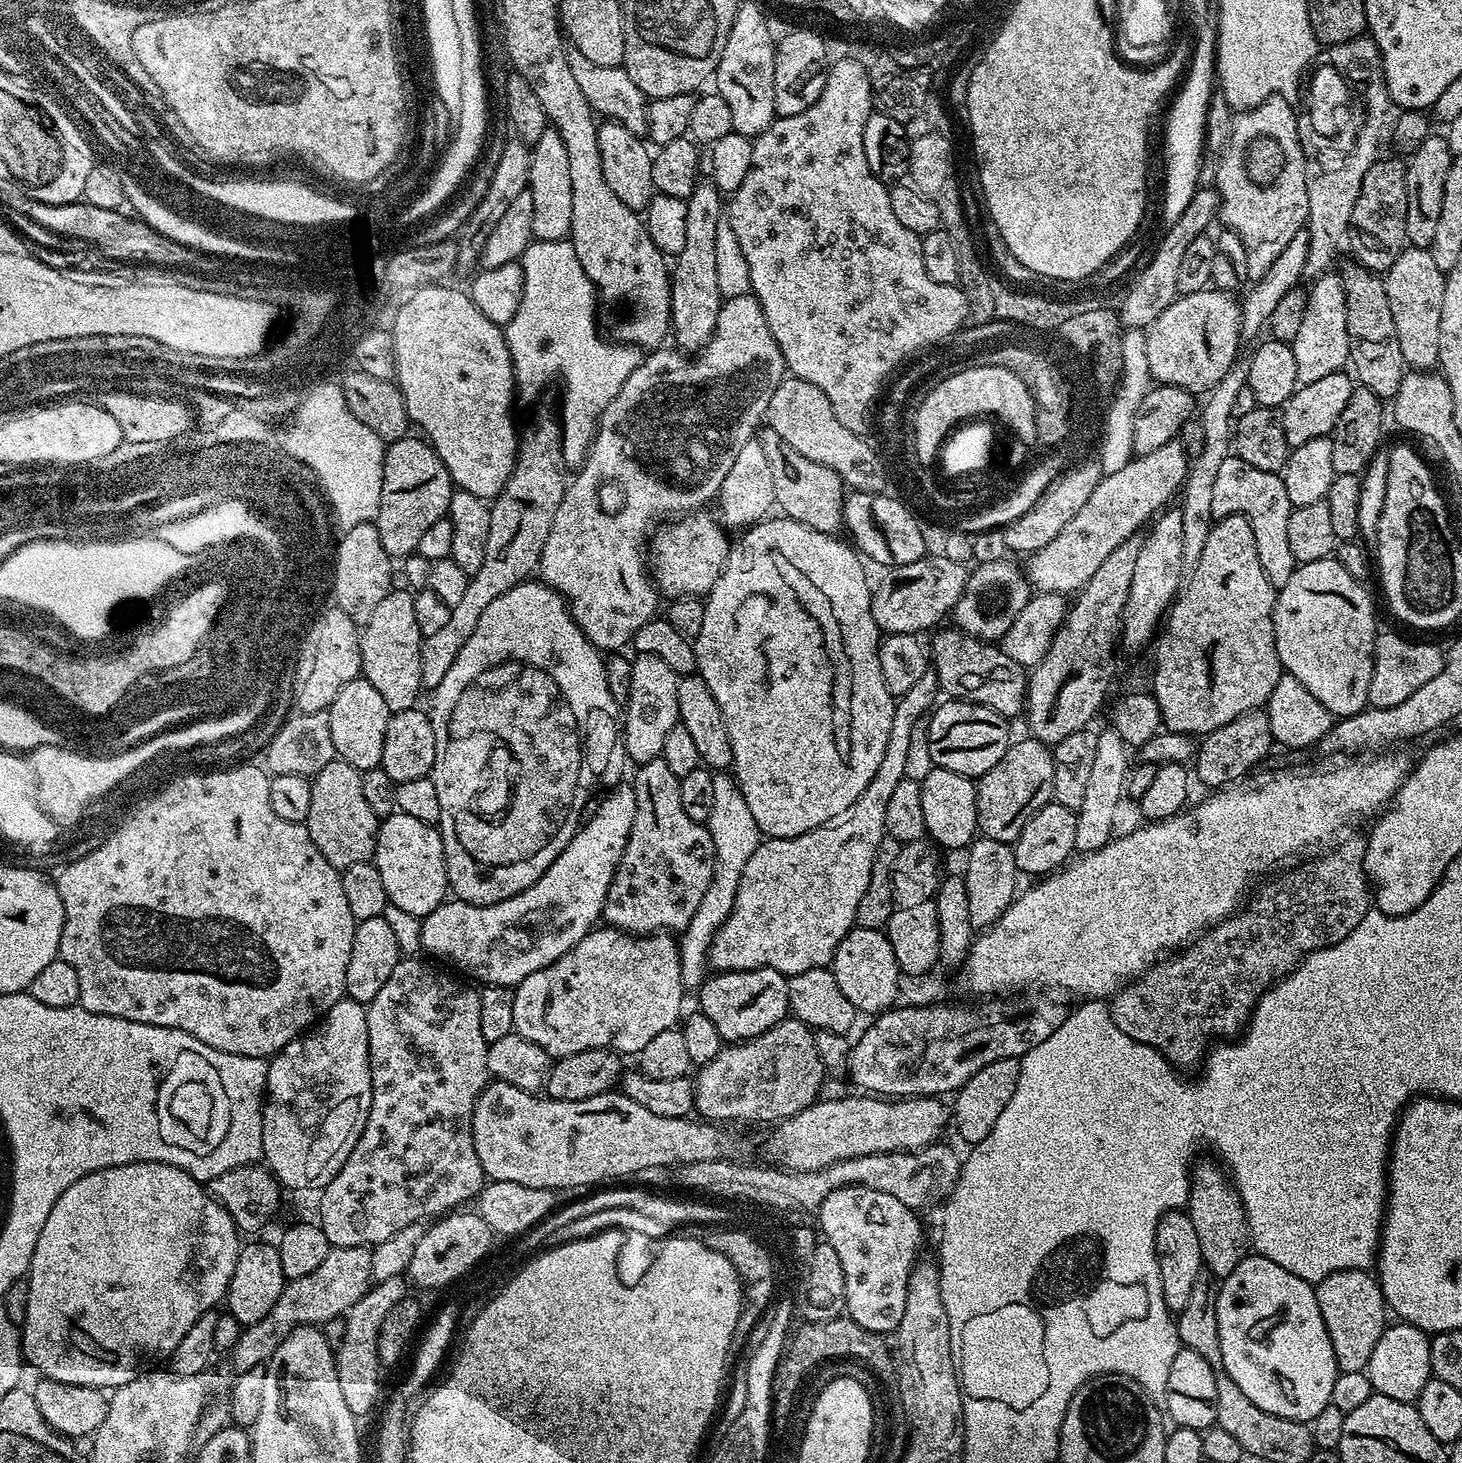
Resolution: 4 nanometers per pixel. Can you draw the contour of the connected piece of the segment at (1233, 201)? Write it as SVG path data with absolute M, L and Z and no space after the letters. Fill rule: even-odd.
M1281 96L1266 98L1258 106L1243 109L1233 119L1232 133L1228 145L1219 153L1220 165L1216 168L1214 187L1220 193L1220 210L1218 220L1227 231L1237 232L1244 238L1246 246L1246 262L1248 268L1263 270L1282 254L1286 242L1294 238L1305 227L1308 219L1308 203L1306 202L1306 170L1302 146L1298 138L1297 109Z

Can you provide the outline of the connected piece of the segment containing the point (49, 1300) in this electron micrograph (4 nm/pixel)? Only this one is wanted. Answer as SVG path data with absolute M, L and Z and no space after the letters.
M138 1162L110 1166L106 1170L98 1170L94 1174L86 1174L86 1178L78 1178L74 1186L62 1193L62 1198L54 1202L54 1210L50 1210L50 1218L46 1218L46 1226L42 1226L42 1234L38 1234L38 1242L34 1246L32 1261L26 1273L28 1282L28 1305L26 1318L22 1325L22 1356L40 1371L45 1380L53 1380L59 1384L74 1386L90 1386L101 1390L115 1390L126 1382L138 1378L141 1372L147 1372L159 1360L167 1361L172 1355L174 1346L182 1342L186 1330L202 1318L204 1312L211 1312L216 1303L223 1301L228 1294L230 1278L234 1274L234 1266L238 1262L238 1254L242 1247L242 1236L230 1214L224 1209L216 1197L206 1191L201 1181L193 1178L189 1172L178 1166L159 1164L158 1162Z

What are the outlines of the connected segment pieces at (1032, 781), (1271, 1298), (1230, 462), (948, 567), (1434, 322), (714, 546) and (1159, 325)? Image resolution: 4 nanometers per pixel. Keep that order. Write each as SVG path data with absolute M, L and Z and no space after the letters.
M1027 738L1009 743L1006 754L976 784L976 826L980 836L989 836L998 842L1015 844L1022 826L1042 806L1053 799L1052 775L1054 762L1052 748L1038 739Z
M1249 1254L1242 1258L1242 1262L1238 1262L1238 1266L1234 1266L1231 1274L1223 1277L1216 1293L1216 1305L1218 1306L1218 1338L1222 1342L1222 1368L1230 1378L1234 1378L1234 1382L1238 1382L1242 1394L1246 1394L1246 1398L1250 1398L1250 1402L1254 1402L1254 1406L1258 1406L1270 1416L1310 1422L1315 1416L1322 1414L1324 1407L1331 1403L1331 1390L1334 1387L1338 1371L1330 1335L1327 1333L1322 1313L1318 1308L1315 1287L1308 1281L1298 1278L1298 1274L1290 1274L1290 1270L1282 1270L1282 1266L1278 1266L1278 1262L1270 1262L1270 1258L1259 1254Z
M1230 454L1215 477L1211 509L1216 518L1237 514L1246 517L1254 530L1258 558L1262 562L1262 570L1266 570L1266 578L1270 578L1277 590L1290 582L1290 574L1296 572L1298 565L1288 540L1293 506L1286 494L1283 475L1258 470L1258 466L1250 466L1250 462L1242 462L1240 456Z
M925 554L918 562L902 564L891 569L892 577L884 580L875 589L872 598L872 613L874 622L879 626L881 633L891 634L893 632L910 632L913 634L924 634L927 628L935 629L944 615L955 609L956 603L962 598L964 587L968 585L970 575L969 569L958 562L950 562L943 554Z
M1405 246L1394 261L1394 266L1383 273L1386 299L1390 302L1390 314L1398 334L1398 346L1402 346L1402 358L1409 369L1432 370L1438 365L1438 330L1442 323L1445 275L1438 270L1429 249L1411 246Z
M697 510L657 527L652 533L650 575L663 595L665 592L669 598L700 598L720 577L724 561L728 559L730 539L723 523L713 513L712 516L708 510Z
M1205 290L1177 295L1176 300L1146 331L1146 362L1157 385L1185 388L1193 394L1207 394L1222 378L1241 351L1242 308L1223 290Z

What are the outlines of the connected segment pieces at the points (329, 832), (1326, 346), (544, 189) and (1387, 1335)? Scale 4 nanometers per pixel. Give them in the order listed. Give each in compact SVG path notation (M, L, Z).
M334 759L316 776L311 777L310 814L306 821L308 833L322 850L322 856L330 866L343 870L358 866L358 862L369 862L376 854L376 829L378 815L372 809L364 793L366 781L359 768L350 766L342 759Z
M1325 274L1311 285L1306 318L1302 318L1302 326L1290 343L1294 350L1294 362L1298 362L1300 384L1318 382L1318 378L1339 372L1349 363L1346 294L1339 275Z
M549 126L531 149L528 188L534 198L532 235L537 240L563 240L571 233L574 218L574 190L570 187L570 158L566 155L566 144L555 128Z
M1403 1322L1395 1323L1389 1323L1378 1339L1378 1344L1370 1355L1366 1373L1375 1395L1410 1404L1416 1401L1418 1394L1422 1394L1422 1386L1426 1386L1426 1382L1433 1379L1430 1366L1432 1342L1429 1333L1422 1331L1418 1326Z

